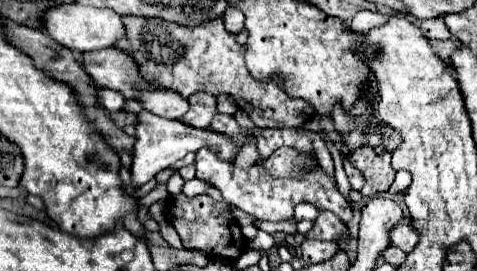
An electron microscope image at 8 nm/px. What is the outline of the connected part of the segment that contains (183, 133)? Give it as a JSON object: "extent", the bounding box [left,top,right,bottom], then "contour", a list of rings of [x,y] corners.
{"extent":[131,111,239,185],"contour":[[[141,111],[139,123],[137,123],[137,141],[135,141],[135,149],[133,149],[133,165],[131,165],[133,185],[141,185],[141,183],[149,181],[161,169],[171,167],[175,161],[179,161],[187,153],[197,153],[201,147],[215,151],[217,157],[225,159],[225,161],[235,161],[235,157],[239,153],[239,147],[235,145],[235,141],[223,133],[209,131],[209,129],[197,129],[197,127],[187,125],[183,121],[165,119],[155,113]]]}

